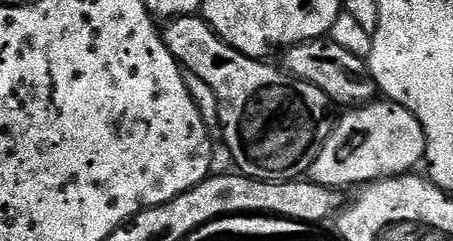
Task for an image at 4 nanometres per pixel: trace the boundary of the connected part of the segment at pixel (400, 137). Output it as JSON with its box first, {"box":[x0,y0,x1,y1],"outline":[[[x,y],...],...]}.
{"box":[310,99,426,190],"outline":[[[377,99],[369,104],[352,107],[344,118],[335,122],[332,134],[320,149],[310,170],[311,180],[319,185],[343,190],[344,185],[363,187],[386,177],[408,175],[424,159],[426,139],[422,123],[406,107],[395,105],[387,99]]]}

